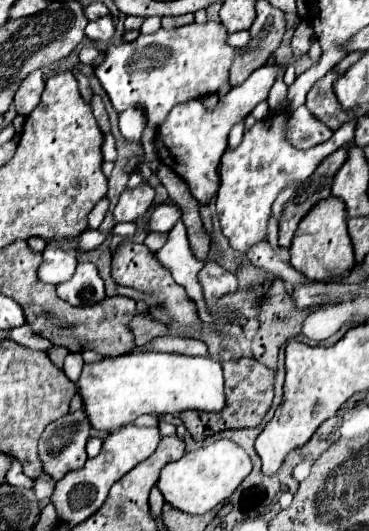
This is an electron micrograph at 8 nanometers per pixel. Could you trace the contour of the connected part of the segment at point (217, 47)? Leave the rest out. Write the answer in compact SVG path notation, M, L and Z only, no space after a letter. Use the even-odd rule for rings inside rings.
M206 22L206 24L188 24L188 26L180 26L180 28L160 28L154 34L140 34L134 42L124 42L122 38L112 42L106 50L104 50L104 60L100 62L100 66L94 66L94 74L100 80L102 88L108 92L116 112L126 110L128 106L138 106L146 112L146 120L158 128L160 122L166 118L166 114L182 102L194 100L194 98L202 98L208 94L226 94L230 90L228 84L228 70L230 64L242 56L240 48L232 48L226 44L226 28L220 22Z

